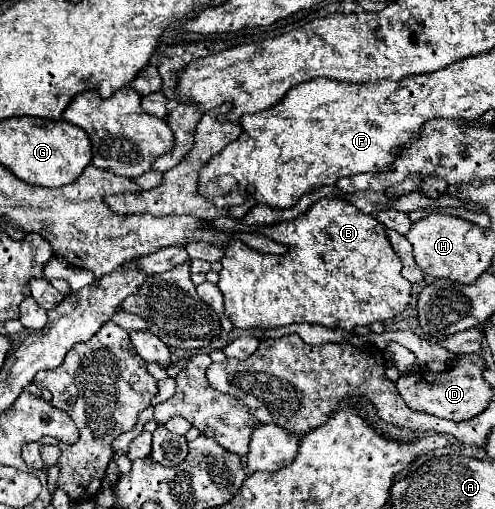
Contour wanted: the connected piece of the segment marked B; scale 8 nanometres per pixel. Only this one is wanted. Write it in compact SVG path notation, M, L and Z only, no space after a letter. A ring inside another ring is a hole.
M321 199L297 219L263 227L259 233L287 245L289 251L285 255L265 255L239 241L231 241L225 247L217 287L225 297L225 317L237 329L315 323L329 329L351 331L357 325L367 327L373 321L393 319L411 303L411 283L401 277L403 265L385 235L383 223L379 223L375 215L363 213L343 199Z

